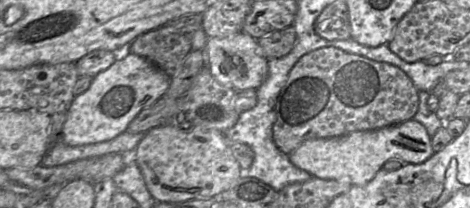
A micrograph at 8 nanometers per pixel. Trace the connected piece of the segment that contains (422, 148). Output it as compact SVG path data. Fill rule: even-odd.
M410 119L378 130L356 131L340 137L307 140L288 156L294 166L313 177L348 182L351 186L364 186L389 160L399 160L404 164L421 164L433 154L431 138L425 127Z

